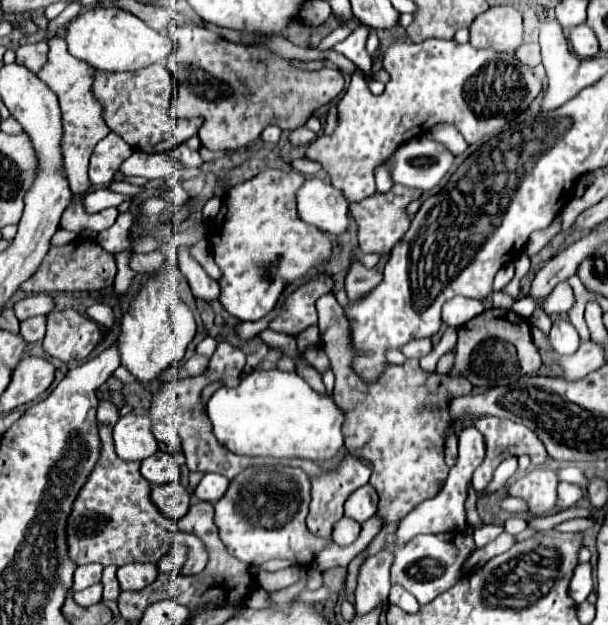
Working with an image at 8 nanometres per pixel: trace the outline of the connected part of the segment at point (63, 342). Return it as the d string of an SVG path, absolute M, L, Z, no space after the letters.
M74 308L56 310L46 316L46 334L42 348L62 362L82 362L100 342L102 332L94 320Z

